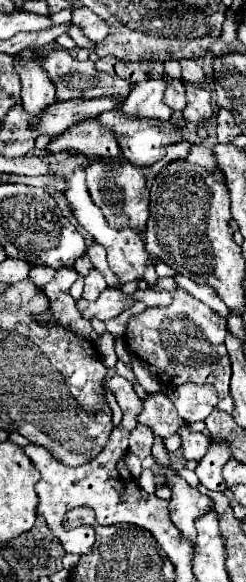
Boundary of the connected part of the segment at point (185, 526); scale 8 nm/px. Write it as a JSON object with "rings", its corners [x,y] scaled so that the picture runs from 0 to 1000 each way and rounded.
{"rings":[[[634,751],[626,768],[618,768],[618,785],[626,792],[659,802],[659,816],[699,844],[691,854],[691,892],[699,899],[772,926],[772,933],[789,936],[797,930],[797,909],[789,909],[789,892],[846,881],[862,875],[862,857],[829,847],[813,847],[805,840],[772,837],[715,806],[699,806],[691,799],[691,778],[667,768],[667,758],[650,751]]]}

